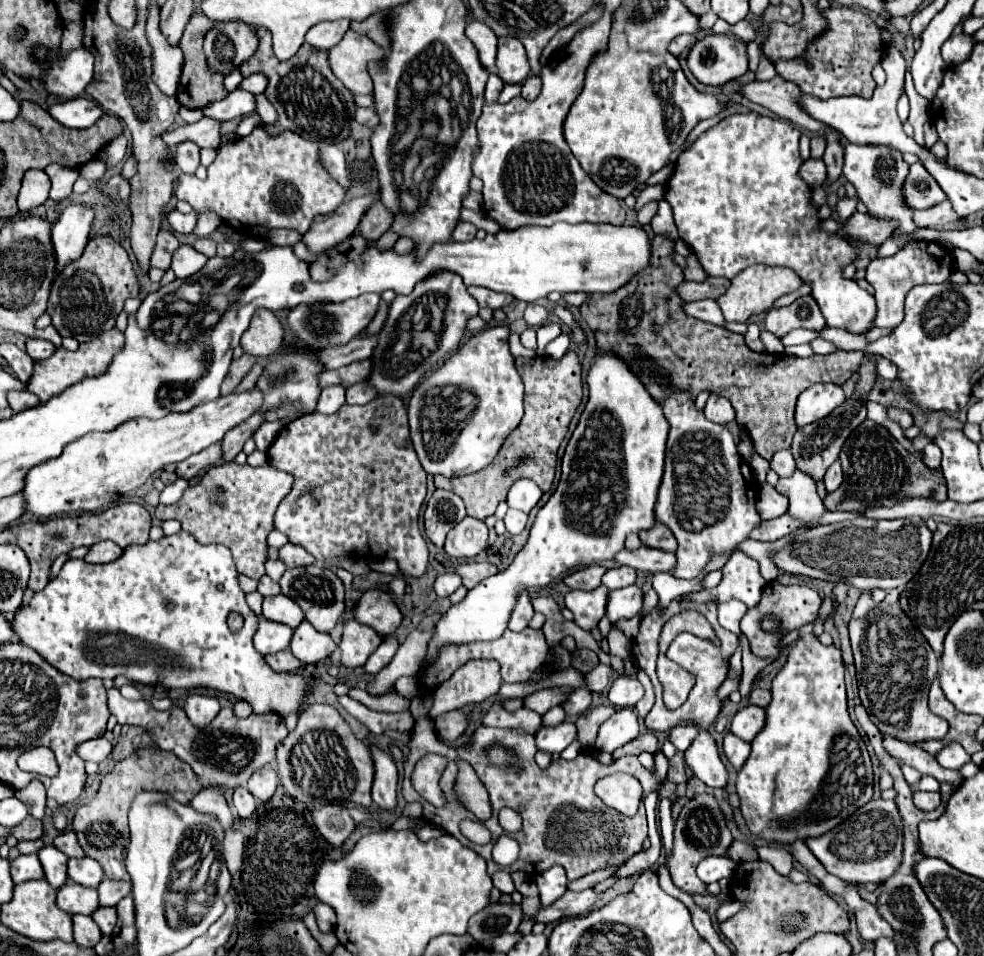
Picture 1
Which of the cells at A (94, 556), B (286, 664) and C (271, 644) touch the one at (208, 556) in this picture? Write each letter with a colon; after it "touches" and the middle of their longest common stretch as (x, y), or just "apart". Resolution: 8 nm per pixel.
A: touches (104, 563)
B: touches (274, 670)
C: touches (253, 639)

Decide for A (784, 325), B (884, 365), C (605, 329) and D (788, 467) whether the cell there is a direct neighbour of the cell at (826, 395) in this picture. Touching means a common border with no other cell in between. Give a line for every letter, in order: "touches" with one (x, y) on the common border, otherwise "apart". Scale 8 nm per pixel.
A: apart
B: apart
C: touches (806, 389)
D: apart

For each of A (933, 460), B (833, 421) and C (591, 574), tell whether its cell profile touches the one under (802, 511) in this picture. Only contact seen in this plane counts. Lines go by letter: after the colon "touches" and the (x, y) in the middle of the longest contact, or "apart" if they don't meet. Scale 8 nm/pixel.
A: apart
B: touches (807, 473)
C: apart

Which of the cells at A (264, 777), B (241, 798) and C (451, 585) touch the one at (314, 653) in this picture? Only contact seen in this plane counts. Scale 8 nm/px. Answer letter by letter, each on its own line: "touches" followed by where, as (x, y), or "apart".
A: apart
B: apart
C: apart

